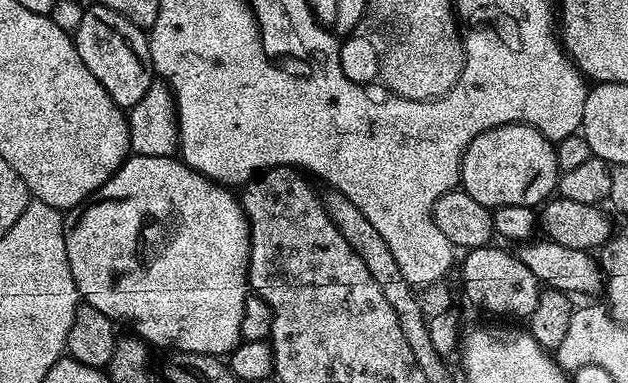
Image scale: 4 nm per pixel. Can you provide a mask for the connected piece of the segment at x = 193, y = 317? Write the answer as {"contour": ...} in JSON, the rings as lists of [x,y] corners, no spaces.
{"contour":[[[131,154],[114,171],[109,181],[90,196],[82,204],[74,220],[65,224],[66,248],[68,249],[68,265],[72,269],[72,281],[76,281],[82,303],[92,305],[92,309],[100,309],[104,317],[108,317],[115,325],[127,323],[133,334],[151,348],[174,347],[175,352],[191,351],[205,355],[229,356],[230,352],[243,342],[240,333],[240,317],[244,317],[244,301],[248,294],[250,278],[248,277],[248,261],[250,260],[250,226],[242,209],[239,196],[234,195],[229,186],[213,183],[200,173],[196,173],[181,158],[165,155],[164,157],[144,157]]]}

